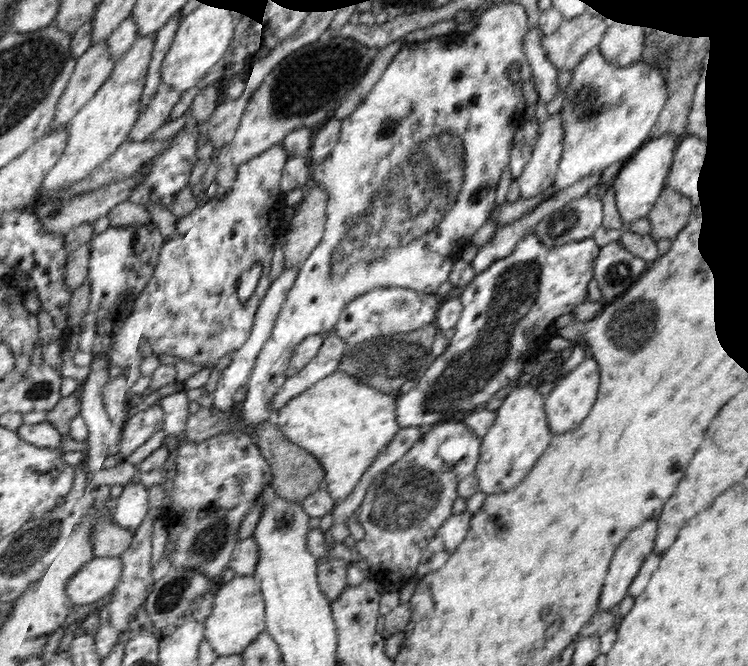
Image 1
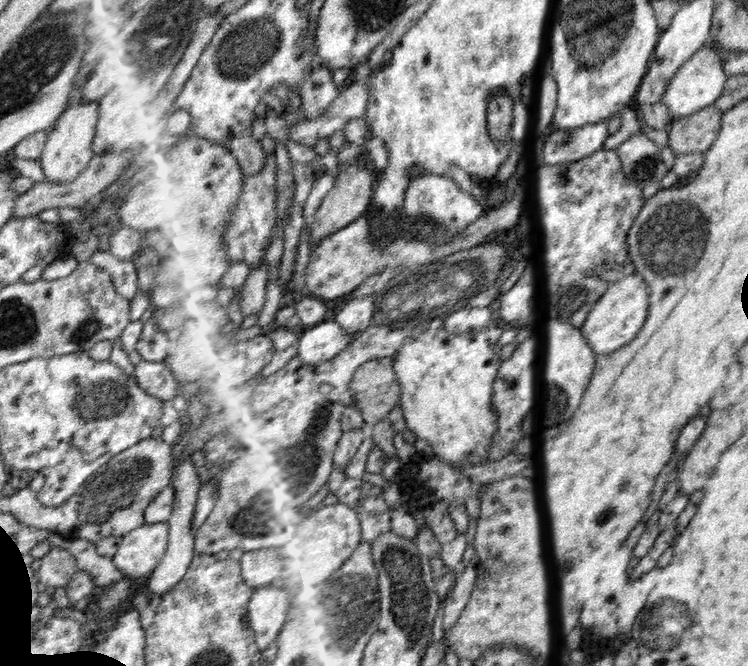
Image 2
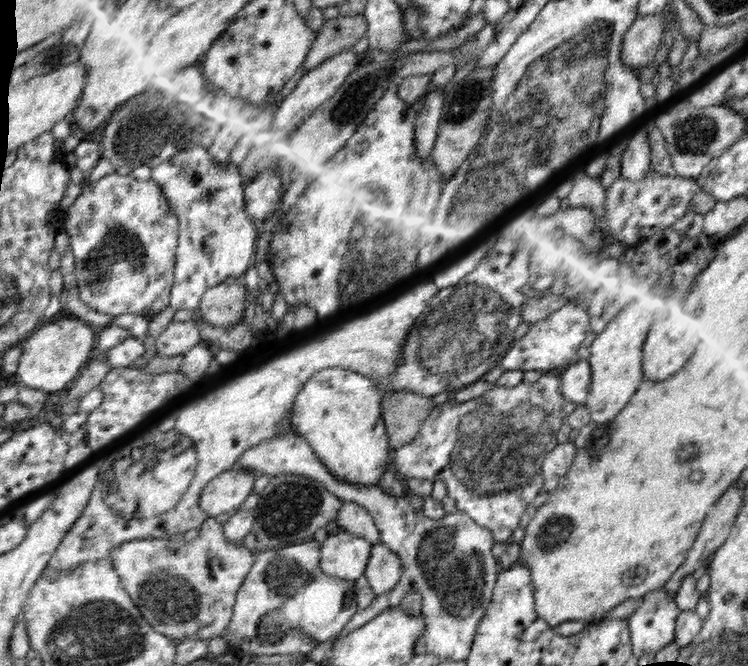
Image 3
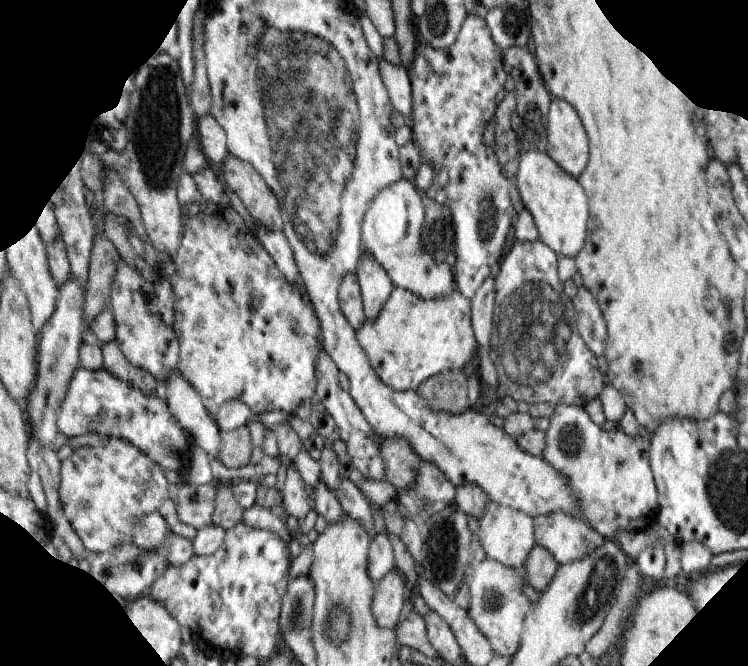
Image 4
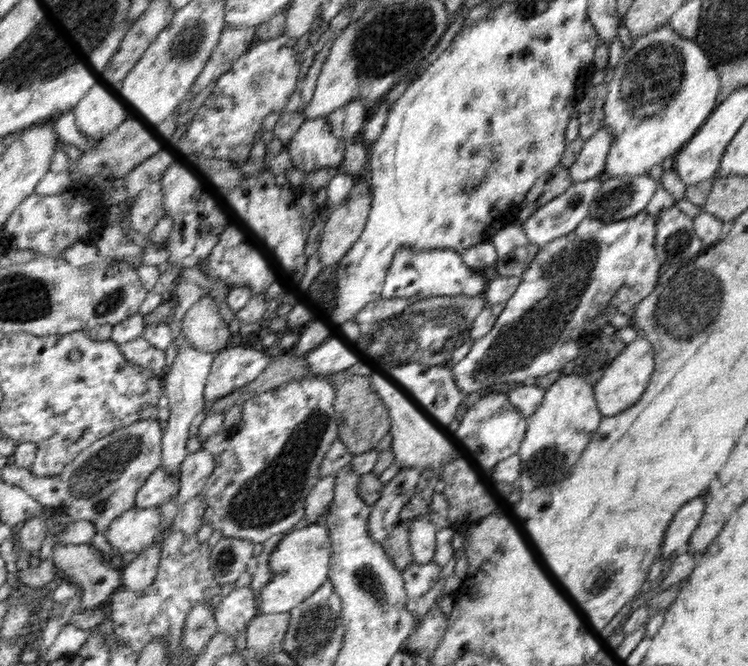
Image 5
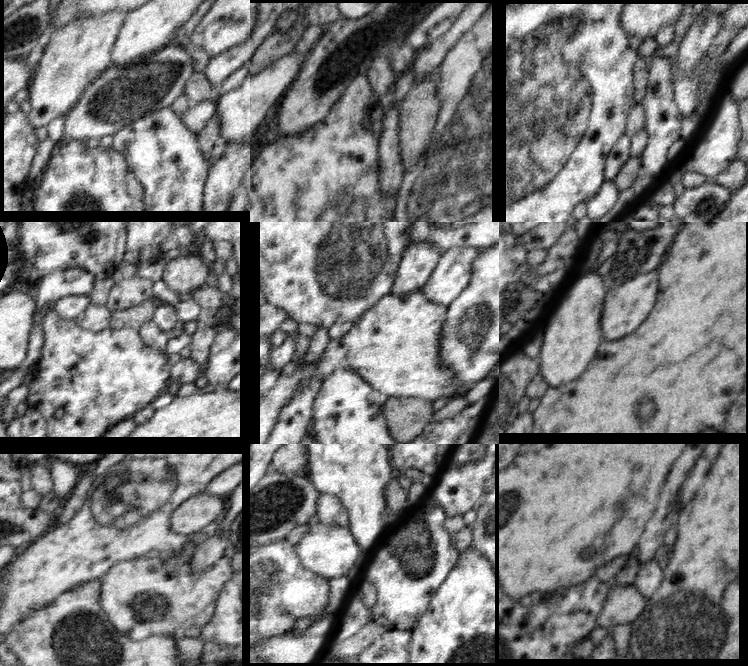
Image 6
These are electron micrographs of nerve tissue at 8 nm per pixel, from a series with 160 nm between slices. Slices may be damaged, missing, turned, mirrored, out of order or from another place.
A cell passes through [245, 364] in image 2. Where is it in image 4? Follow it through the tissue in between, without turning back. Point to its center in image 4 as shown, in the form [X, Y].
[297, 503]

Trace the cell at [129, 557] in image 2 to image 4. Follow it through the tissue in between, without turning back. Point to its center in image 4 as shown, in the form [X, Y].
[388, 604]

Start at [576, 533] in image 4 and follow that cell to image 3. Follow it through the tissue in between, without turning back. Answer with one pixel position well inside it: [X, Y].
[386, 570]

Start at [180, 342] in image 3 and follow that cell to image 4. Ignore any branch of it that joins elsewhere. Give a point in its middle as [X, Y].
[196, 504]

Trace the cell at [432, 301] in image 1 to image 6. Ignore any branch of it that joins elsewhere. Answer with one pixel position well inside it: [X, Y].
[480, 327]

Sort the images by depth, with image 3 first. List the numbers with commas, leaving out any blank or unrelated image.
3, 6, 4, 1, 5, 2

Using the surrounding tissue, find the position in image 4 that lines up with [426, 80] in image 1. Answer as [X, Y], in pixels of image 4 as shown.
[238, 32]

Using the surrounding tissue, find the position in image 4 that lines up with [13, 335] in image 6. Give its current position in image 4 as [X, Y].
[160, 622]

